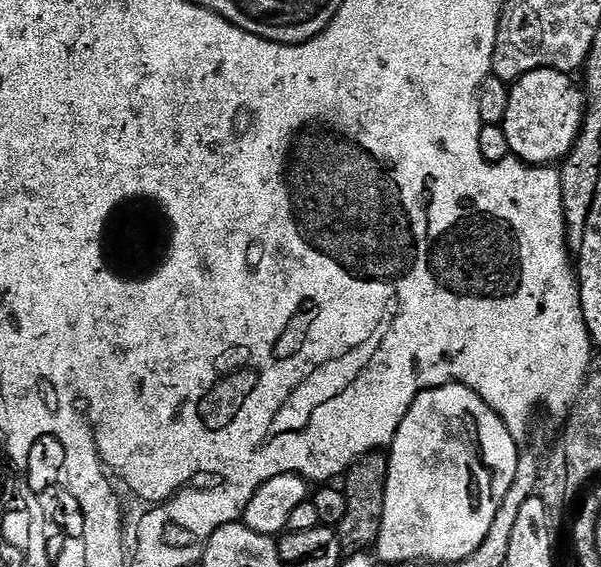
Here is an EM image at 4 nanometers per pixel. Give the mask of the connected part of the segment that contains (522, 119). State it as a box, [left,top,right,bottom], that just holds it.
[500,68,585,166]

